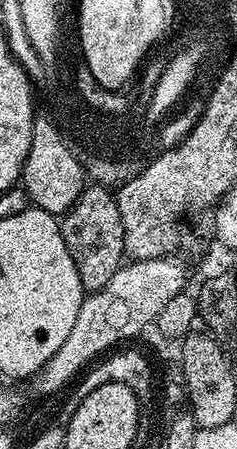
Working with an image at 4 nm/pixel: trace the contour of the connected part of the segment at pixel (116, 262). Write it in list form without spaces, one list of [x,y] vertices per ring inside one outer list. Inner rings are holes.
[[[83,190],[66,214],[61,216],[60,222],[64,245],[68,245],[68,253],[72,253],[72,265],[76,265],[83,292],[104,289],[104,285],[112,281],[112,273],[123,266],[126,255],[124,223],[120,221],[118,200],[107,190]]]

